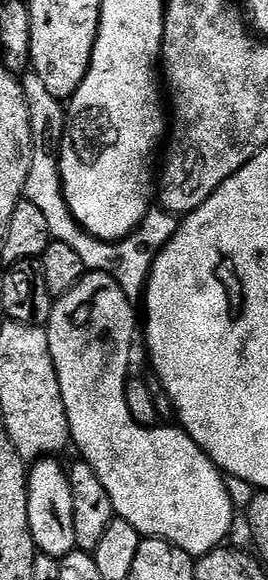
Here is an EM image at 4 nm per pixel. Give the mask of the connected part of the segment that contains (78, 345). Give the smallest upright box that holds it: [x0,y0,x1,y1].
[45,271,237,560]

